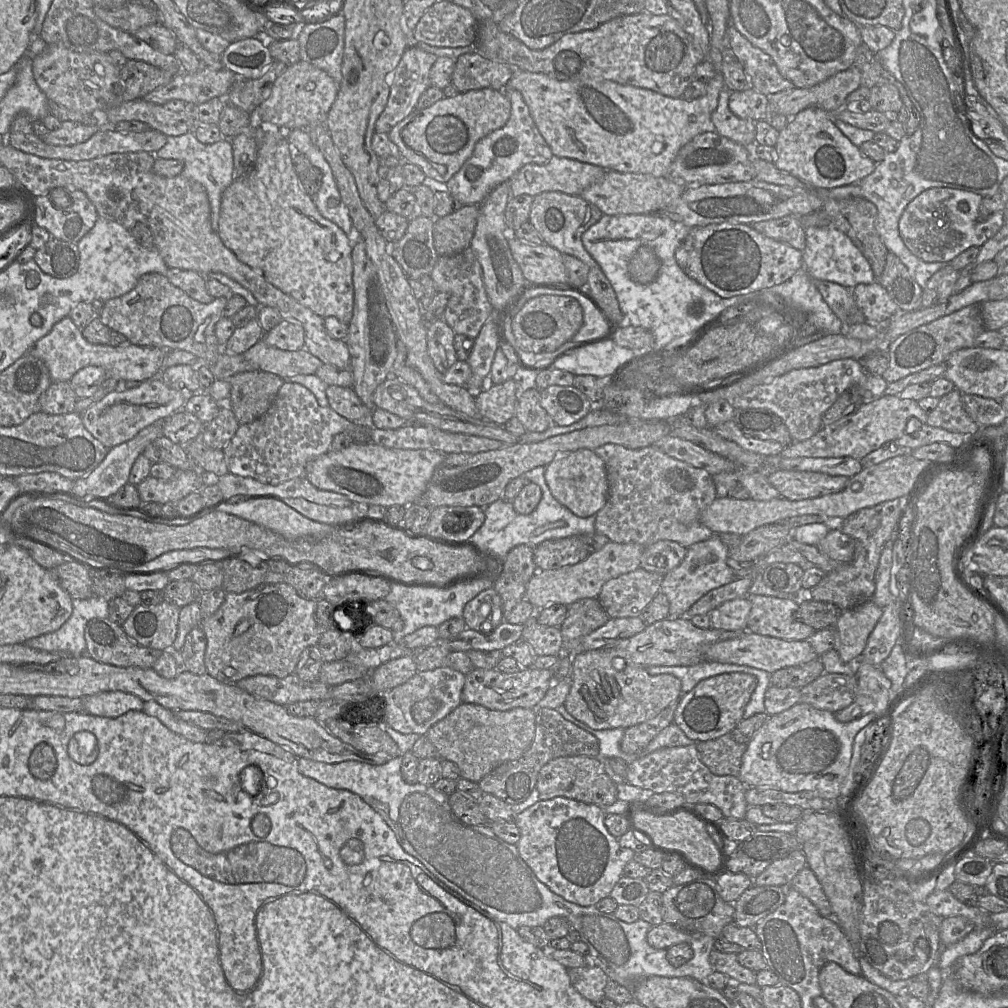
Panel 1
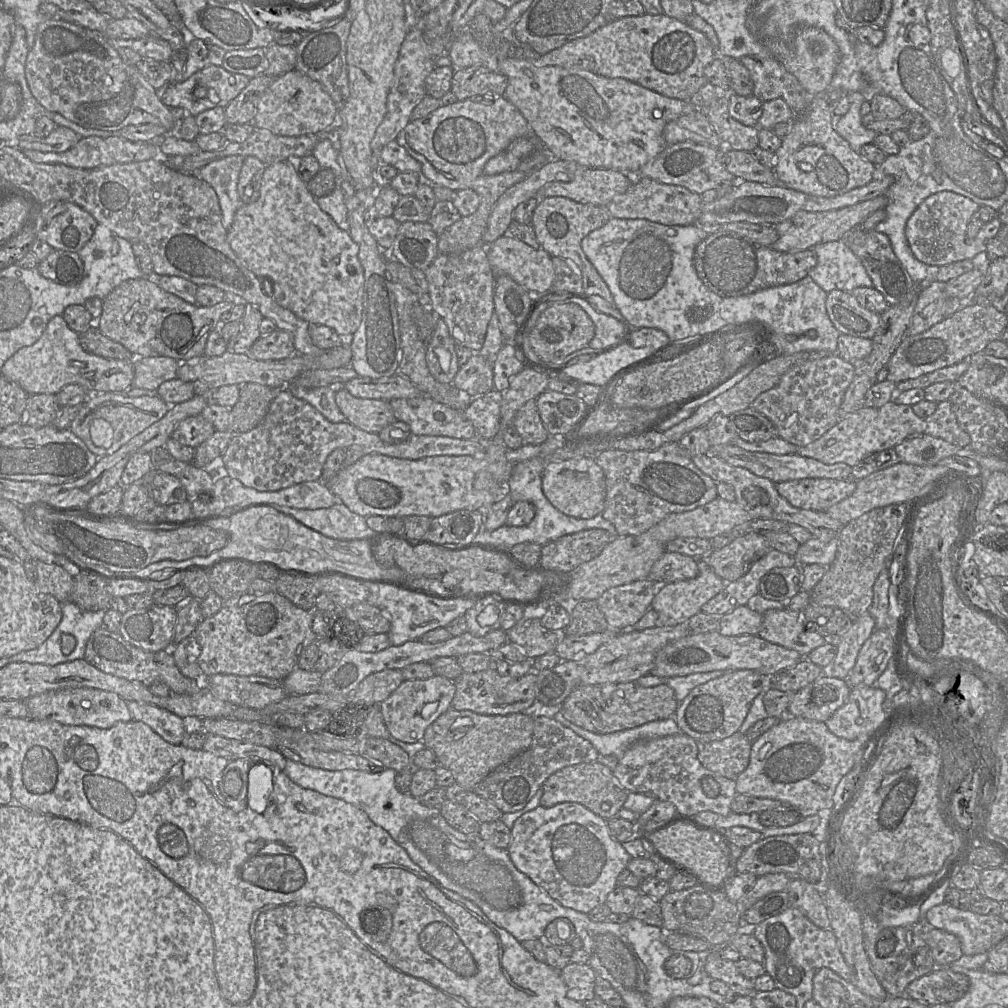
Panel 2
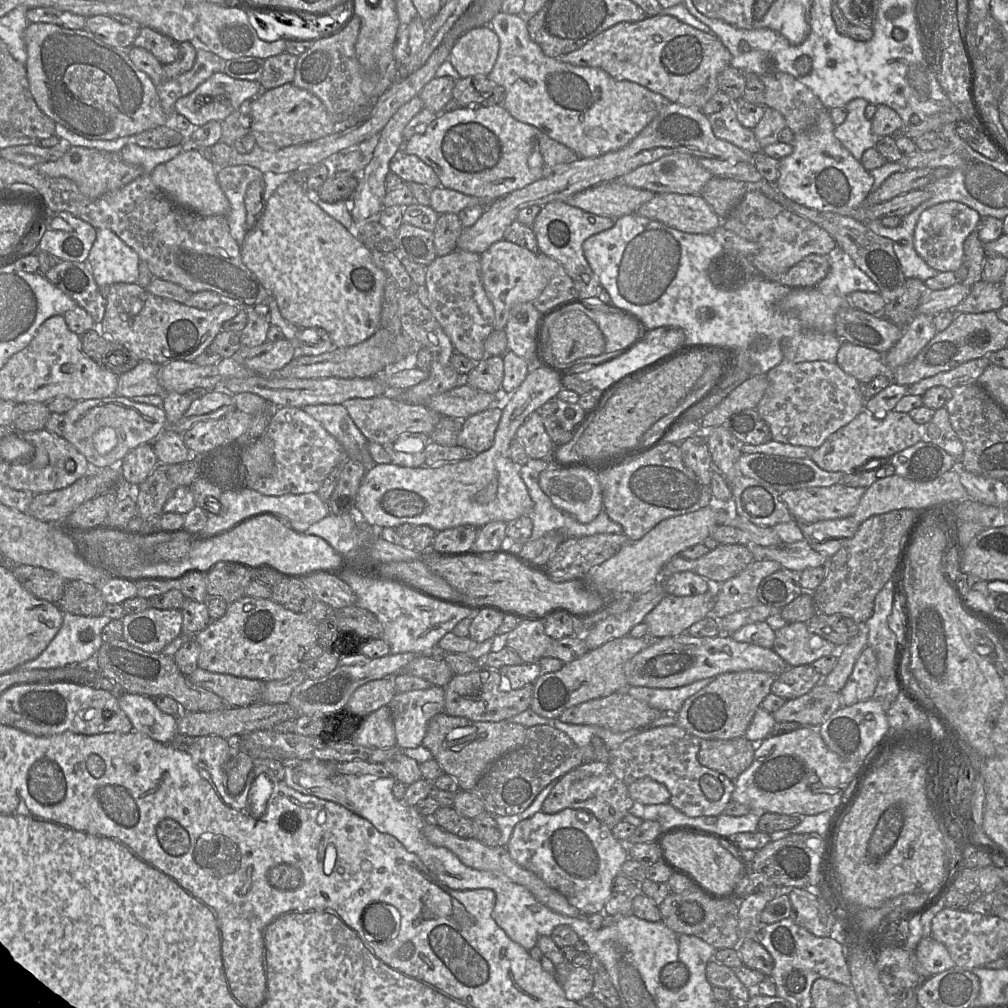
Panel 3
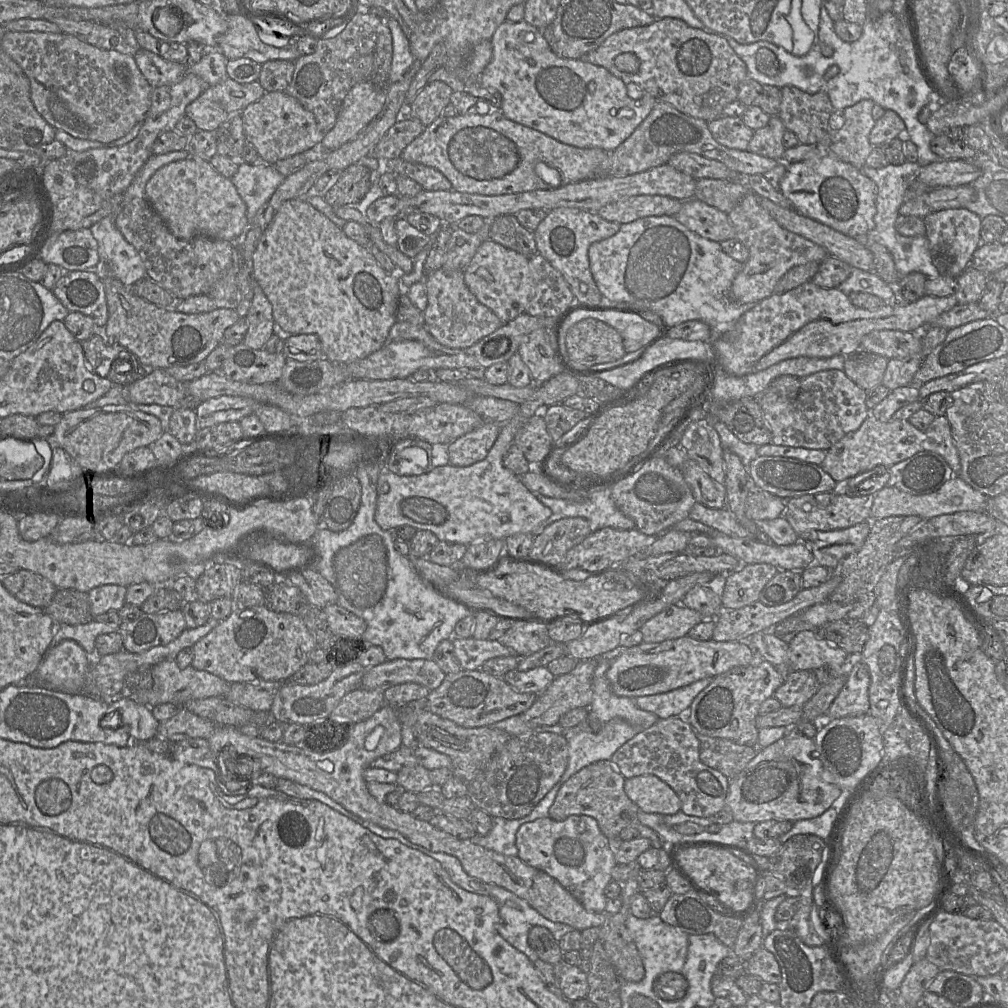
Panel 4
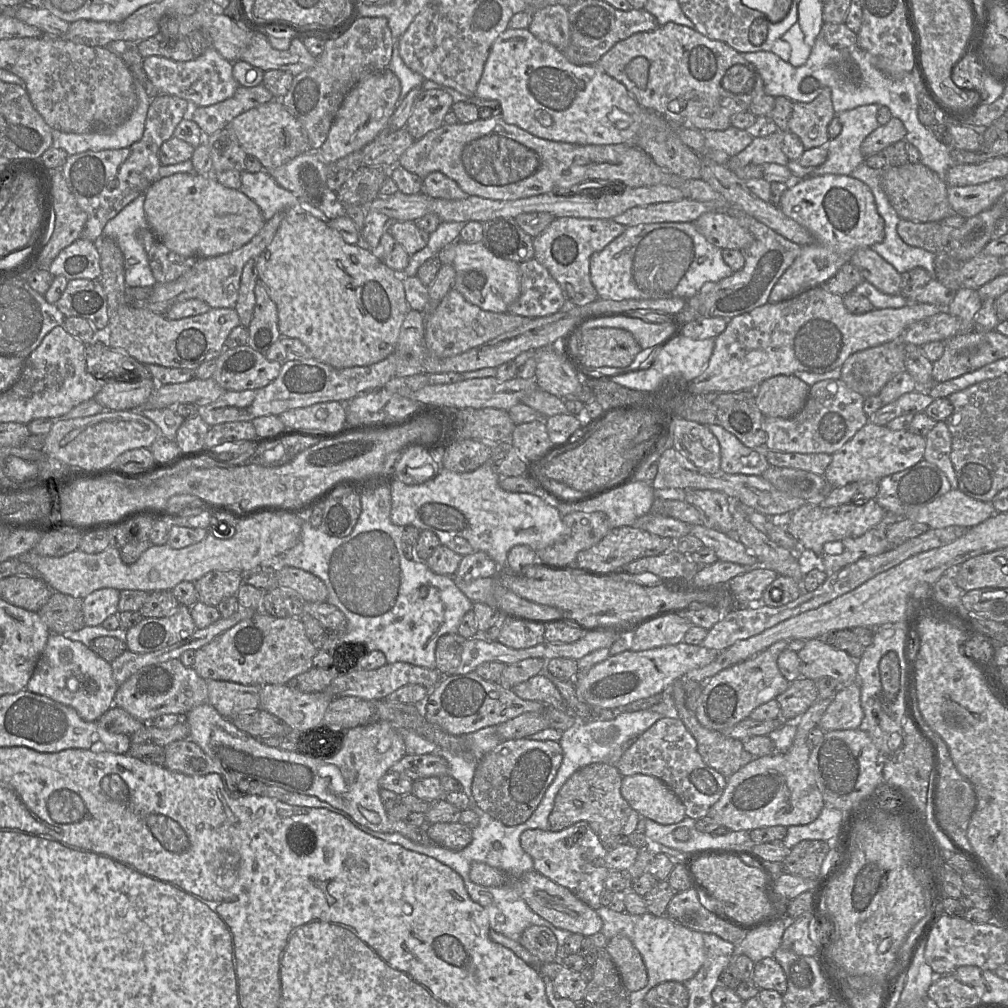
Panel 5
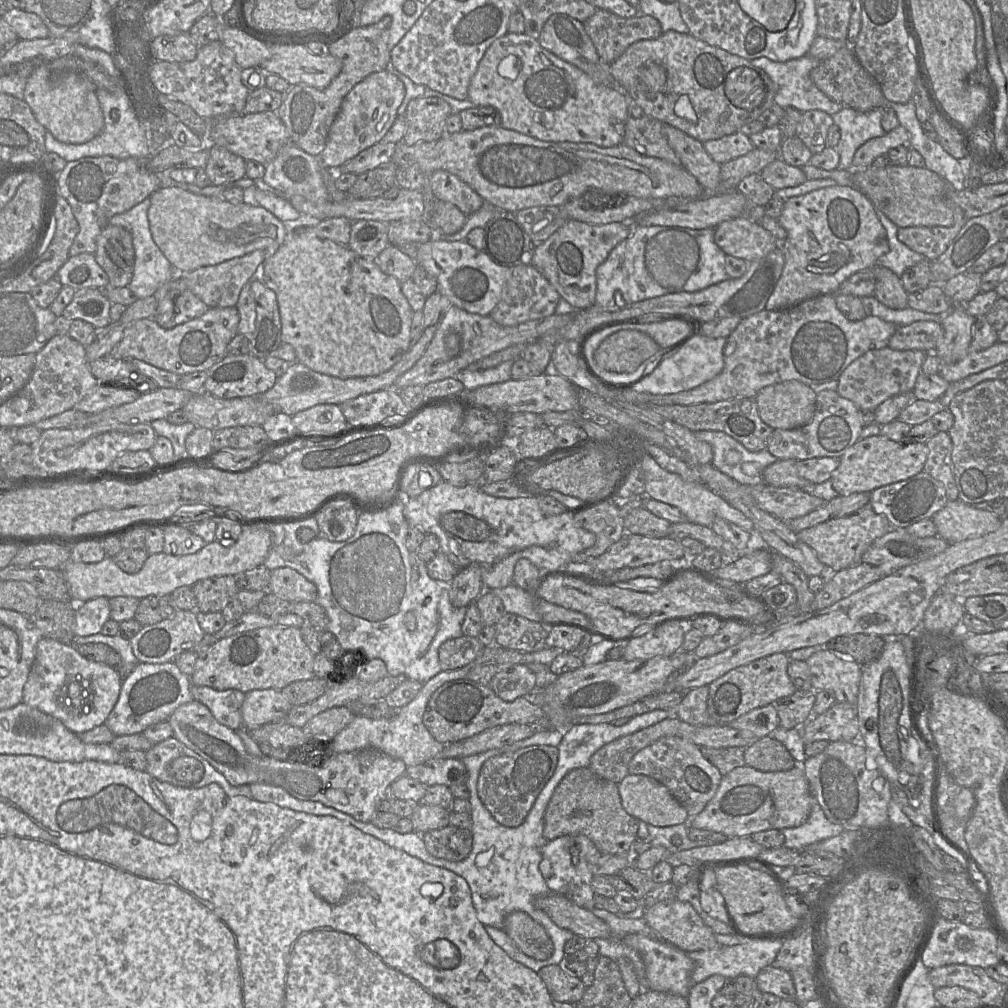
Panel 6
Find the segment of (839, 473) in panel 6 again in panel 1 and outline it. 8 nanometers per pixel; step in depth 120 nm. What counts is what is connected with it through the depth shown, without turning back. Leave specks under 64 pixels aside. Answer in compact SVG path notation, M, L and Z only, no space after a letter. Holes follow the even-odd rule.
M900 394L884 395L878 400L863 404L850 415L844 416L830 425L823 426L811 438L785 446L780 452L780 457L851 457L862 461L870 452L890 441L899 439L905 433L906 424L912 417L919 419L923 424L927 424L928 412L923 410L916 400L900 398Z

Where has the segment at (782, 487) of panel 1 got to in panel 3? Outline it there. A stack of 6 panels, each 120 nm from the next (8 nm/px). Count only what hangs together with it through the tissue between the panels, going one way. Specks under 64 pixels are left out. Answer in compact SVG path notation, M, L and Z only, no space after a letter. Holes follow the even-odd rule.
M841 483L829 487L811 487L798 490L788 490L780 494L786 503L794 520L802 524L811 524L822 520L851 517L867 488L848 487Z

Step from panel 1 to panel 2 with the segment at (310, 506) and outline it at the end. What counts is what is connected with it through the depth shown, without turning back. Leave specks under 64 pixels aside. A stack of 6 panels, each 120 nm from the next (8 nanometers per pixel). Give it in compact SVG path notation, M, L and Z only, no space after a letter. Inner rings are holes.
M339 500L328 508L299 509L280 505L275 507L309 528L331 538L372 540L376 535L376 532L368 526L364 516L353 512Z

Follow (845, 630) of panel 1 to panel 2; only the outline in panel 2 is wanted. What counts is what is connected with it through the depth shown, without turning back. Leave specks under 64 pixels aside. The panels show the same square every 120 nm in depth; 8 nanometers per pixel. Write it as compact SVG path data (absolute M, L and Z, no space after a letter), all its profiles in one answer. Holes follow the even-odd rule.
M867 612L861 617L853 618L853 623L851 627L840 636L834 639L828 639L834 641L837 647L837 654L833 662L829 666L823 668L825 670L823 675L832 676L840 679L847 679L856 663L861 647L863 646L865 641L871 636L875 629L875 620L870 615L870 613Z

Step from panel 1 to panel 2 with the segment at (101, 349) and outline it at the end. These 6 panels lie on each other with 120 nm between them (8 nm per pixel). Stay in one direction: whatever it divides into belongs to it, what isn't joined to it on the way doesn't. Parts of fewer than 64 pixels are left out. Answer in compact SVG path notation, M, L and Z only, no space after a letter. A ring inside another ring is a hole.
M56 315L37 342L20 349L5 362L2 376L19 384L30 396L57 395L69 384L79 384L90 394L125 392L133 387L134 360L107 359L86 352L80 345L79 334L69 328L62 315Z

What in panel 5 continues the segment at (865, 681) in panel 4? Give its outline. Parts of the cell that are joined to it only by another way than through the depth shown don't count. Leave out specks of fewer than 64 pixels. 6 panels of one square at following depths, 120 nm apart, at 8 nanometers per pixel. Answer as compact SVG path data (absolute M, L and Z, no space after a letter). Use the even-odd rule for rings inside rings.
M857 674L857 682L840 687L817 727L824 733L833 730L858 729L864 718L860 696Z

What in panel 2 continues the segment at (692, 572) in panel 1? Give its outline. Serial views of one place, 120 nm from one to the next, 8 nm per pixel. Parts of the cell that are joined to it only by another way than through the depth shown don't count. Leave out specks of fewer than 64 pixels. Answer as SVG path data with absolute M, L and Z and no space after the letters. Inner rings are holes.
M699 559L697 577L658 587L651 605L658 614L656 627L686 625L725 585L712 568Z

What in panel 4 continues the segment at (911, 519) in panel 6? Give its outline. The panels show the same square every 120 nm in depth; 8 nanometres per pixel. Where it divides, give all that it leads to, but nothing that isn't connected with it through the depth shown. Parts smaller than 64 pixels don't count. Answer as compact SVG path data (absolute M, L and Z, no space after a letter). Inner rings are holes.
M926 449L889 469L887 485L912 495L932 493L953 478L953 471L944 458Z

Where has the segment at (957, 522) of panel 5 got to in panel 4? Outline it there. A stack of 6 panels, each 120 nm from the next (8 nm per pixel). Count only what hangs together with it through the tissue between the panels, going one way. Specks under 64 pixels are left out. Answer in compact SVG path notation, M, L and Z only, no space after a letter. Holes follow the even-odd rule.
M954 474L952 479L945 482L936 491L924 495L912 495L887 485L874 494L870 520L890 516L919 516L922 519L931 519L936 516L962 511L985 512L989 498L973 489L960 476L954 476Z

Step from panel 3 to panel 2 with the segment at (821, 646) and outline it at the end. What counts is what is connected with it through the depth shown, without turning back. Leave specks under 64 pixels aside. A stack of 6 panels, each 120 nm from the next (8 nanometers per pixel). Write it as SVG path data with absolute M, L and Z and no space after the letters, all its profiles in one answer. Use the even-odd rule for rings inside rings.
M772 609L763 614L762 625L758 636L780 645L796 650L803 658L828 639L806 630L802 612L788 609Z

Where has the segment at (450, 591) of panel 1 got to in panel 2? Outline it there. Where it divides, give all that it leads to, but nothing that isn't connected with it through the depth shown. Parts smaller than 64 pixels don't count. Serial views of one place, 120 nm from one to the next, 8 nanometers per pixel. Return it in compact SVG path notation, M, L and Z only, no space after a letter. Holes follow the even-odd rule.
M364 581L364 584L369 590L366 602L379 607L390 619L391 627L388 634L391 645L395 646L418 640L424 633L435 628L445 627L455 618L464 615L476 603L474 598L440 598L424 595L401 584L387 581Z

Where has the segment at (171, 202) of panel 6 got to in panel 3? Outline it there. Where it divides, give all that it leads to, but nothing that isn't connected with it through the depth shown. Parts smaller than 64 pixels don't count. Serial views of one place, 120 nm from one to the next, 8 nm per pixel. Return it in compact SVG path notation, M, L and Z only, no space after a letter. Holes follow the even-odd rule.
M200 150L183 151L160 164L150 174L151 180L176 206L203 216L227 217L230 204L217 179L217 170Z

